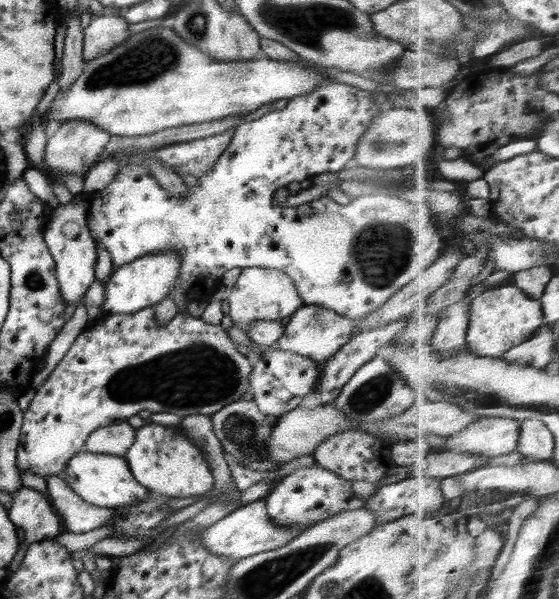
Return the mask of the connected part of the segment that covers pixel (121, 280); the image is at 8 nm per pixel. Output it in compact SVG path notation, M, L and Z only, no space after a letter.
M176 252L151 253L128 264L116 268L109 280L103 283L104 304L101 306L103 316L131 314L146 308L154 308L168 296L168 291L175 288L179 276L180 260Z

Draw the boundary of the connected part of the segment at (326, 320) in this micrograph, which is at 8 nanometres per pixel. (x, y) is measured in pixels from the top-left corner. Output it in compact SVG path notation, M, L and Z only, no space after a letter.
M302 306L296 312L294 312L287 323L284 324L284 333L282 337L278 339L278 343L269 347L264 347L260 344L252 344L252 341L246 333L233 326L228 330L228 336L232 340L232 343L238 345L258 346L261 352L270 352L270 350L286 350L286 352L294 352L294 354L300 354L308 360L314 360L318 364L324 364L332 355L336 354L336 351L340 350L342 345L346 344L352 336L355 334L354 322L349 319L343 318L334 312L328 311L326 308Z

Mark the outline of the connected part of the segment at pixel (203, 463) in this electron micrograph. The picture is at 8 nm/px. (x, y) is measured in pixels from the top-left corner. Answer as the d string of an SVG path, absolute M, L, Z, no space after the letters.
M156 423L142 425L136 429L134 442L124 457L136 482L157 497L198 496L215 484L203 452L182 434L180 426Z

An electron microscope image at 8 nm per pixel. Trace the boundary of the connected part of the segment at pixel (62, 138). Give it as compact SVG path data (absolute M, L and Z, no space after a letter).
M68 119L58 131L47 140L44 150L44 168L52 170L53 179L63 172L76 174L82 178L92 168L94 159L109 143L111 134L84 119Z

